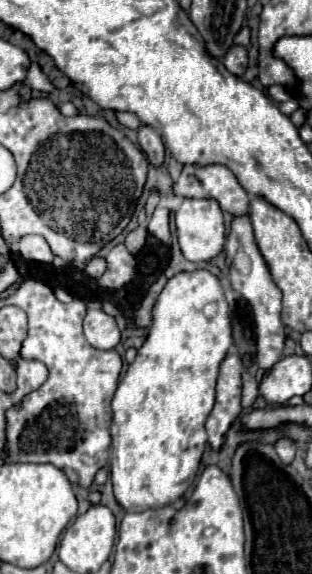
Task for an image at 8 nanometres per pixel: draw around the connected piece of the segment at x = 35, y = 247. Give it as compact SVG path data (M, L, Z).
M25 235L19 241L19 253L27 261L39 261L39 263L51 263L53 253L49 249L49 243L41 235Z

